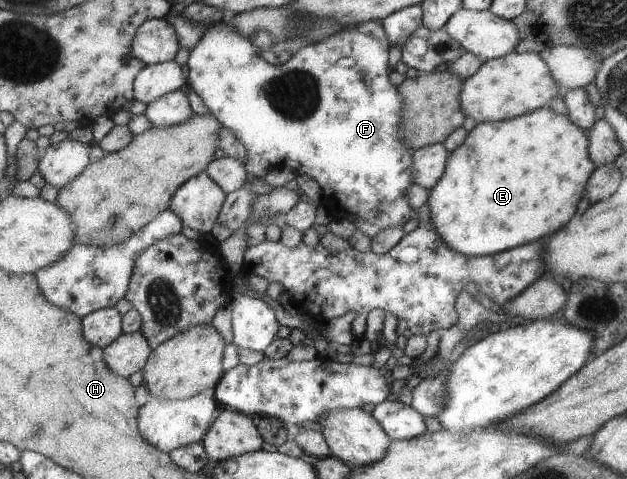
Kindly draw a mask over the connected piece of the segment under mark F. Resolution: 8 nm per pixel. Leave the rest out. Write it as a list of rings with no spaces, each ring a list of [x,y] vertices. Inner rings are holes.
[[[371,20],[354,27],[346,26],[337,34],[325,38],[322,42],[311,43],[309,46],[299,49],[283,65],[266,63],[256,53],[256,50],[257,47],[252,45],[252,41],[248,37],[242,36],[230,24],[221,22],[211,28],[208,27],[201,42],[191,50],[188,61],[188,87],[204,99],[204,102],[211,110],[211,114],[222,123],[222,126],[231,130],[246,145],[248,151],[247,160],[244,162],[246,170],[255,177],[264,177],[266,175],[265,169],[269,163],[274,169],[289,167],[295,170],[298,175],[307,174],[314,178],[322,188],[321,202],[328,211],[329,216],[338,220],[345,219],[353,222],[355,227],[364,232],[370,239],[385,230],[386,227],[404,226],[404,221],[410,215],[410,207],[406,203],[404,189],[408,185],[414,184],[415,179],[412,167],[413,151],[401,143],[401,115],[404,113],[404,105],[402,105],[397,87],[392,87],[390,81],[388,81],[388,71],[390,71],[388,69],[388,37],[386,36],[383,21]]]

